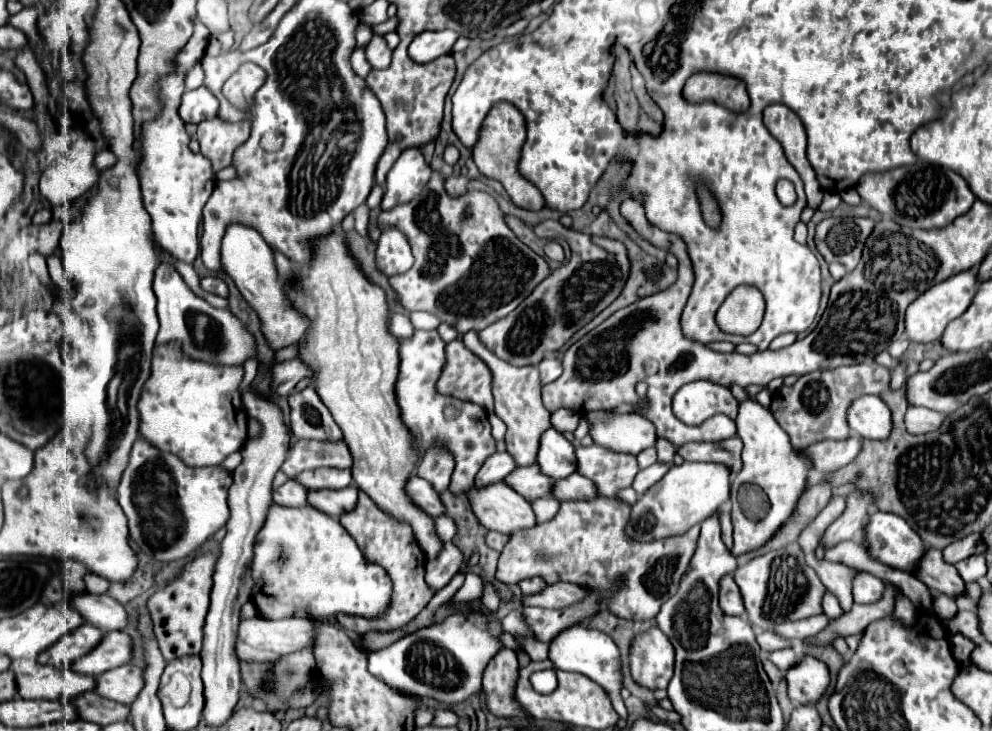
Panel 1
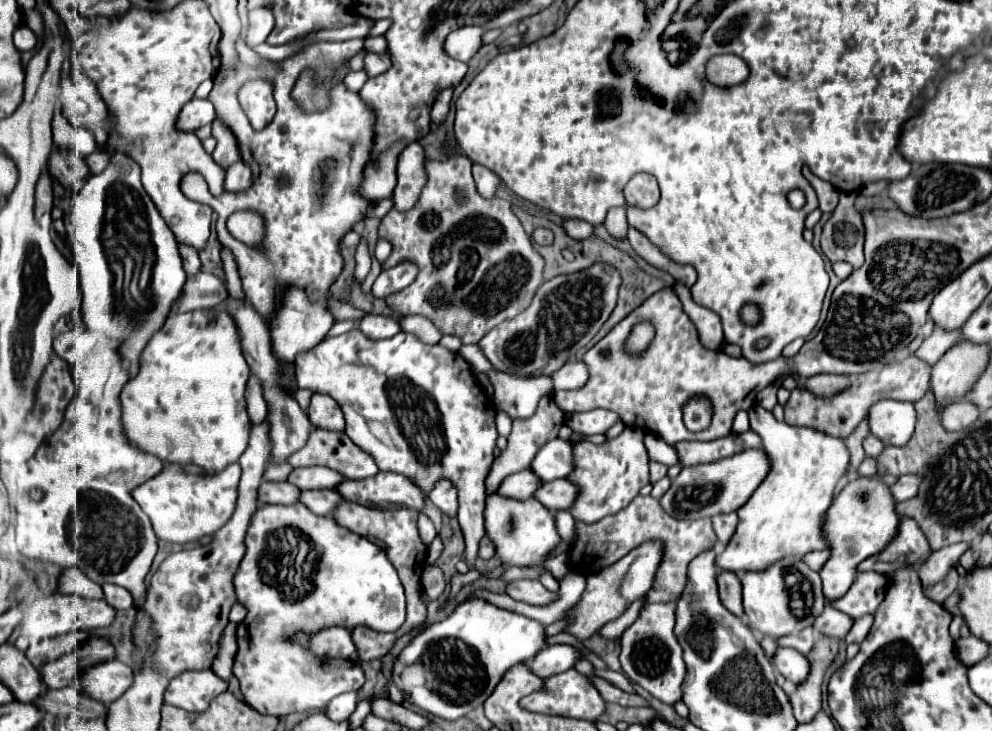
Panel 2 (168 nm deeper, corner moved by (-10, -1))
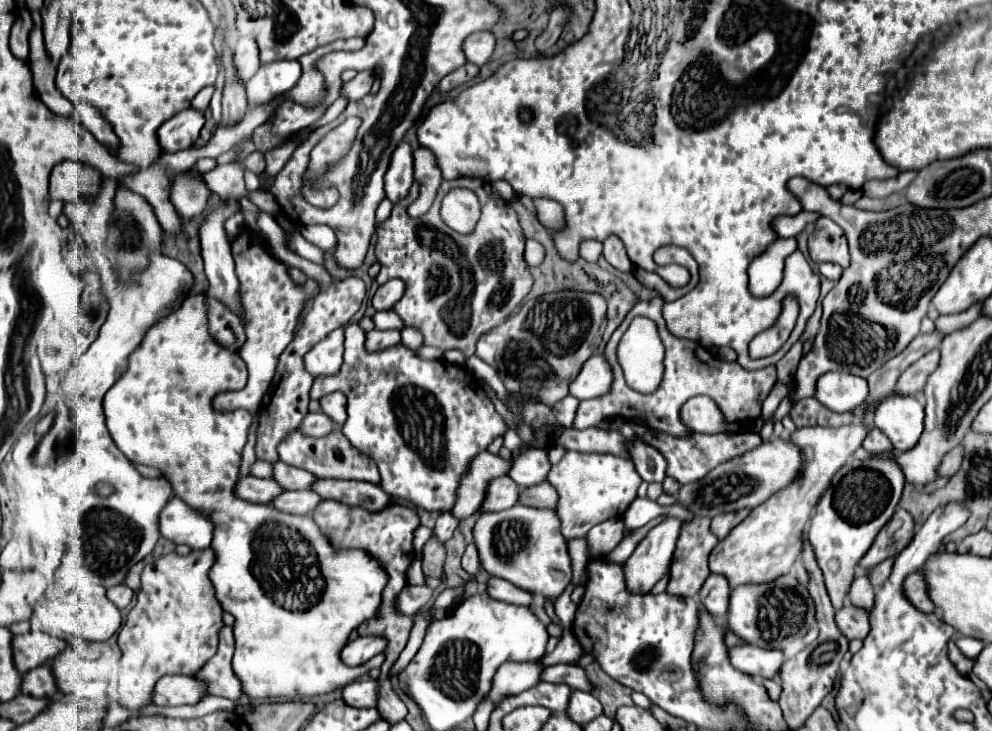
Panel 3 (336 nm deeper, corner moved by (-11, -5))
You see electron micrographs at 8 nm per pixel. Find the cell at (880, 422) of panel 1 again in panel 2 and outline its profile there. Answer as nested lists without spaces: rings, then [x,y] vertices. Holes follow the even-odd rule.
[[[884,399],[870,407],[868,427],[884,445],[902,447],[914,433],[916,411],[912,403]]]

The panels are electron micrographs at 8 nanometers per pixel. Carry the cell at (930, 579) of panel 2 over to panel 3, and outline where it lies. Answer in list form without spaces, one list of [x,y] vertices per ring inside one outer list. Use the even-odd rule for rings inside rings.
[[[911,573],[911,575],[905,577],[905,581],[903,581],[903,595],[921,613],[933,613],[935,611],[933,603],[929,601],[927,587],[925,587],[925,581],[923,581],[921,573]]]

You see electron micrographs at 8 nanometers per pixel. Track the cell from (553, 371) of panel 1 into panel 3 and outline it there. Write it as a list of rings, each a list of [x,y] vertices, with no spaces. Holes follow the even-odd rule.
[[[595,353],[571,383],[569,393],[577,399],[593,399],[609,393],[613,383],[613,371],[603,353]]]

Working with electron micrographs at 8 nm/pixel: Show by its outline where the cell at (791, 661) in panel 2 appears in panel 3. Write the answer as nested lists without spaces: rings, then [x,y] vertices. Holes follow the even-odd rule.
[[[735,645],[729,649],[729,661],[741,673],[769,679],[779,671],[785,657],[781,651],[773,651],[773,649],[761,649],[753,645]]]

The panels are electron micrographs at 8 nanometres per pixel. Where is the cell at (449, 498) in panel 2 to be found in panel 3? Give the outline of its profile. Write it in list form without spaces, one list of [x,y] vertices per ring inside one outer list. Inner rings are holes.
[[[443,513],[437,519],[437,525],[435,525],[433,533],[435,533],[435,537],[437,537],[439,543],[447,543],[451,539],[451,535],[453,535],[455,529],[457,529],[457,519],[453,515],[449,515],[449,513]]]

